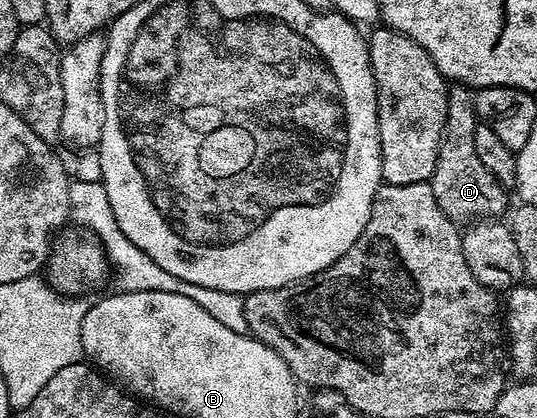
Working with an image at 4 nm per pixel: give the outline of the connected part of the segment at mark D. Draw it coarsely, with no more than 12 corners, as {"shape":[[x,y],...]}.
{"shape":[[472,88],[447,92],[435,172],[437,205],[456,221],[506,212],[505,188],[481,165]]}

